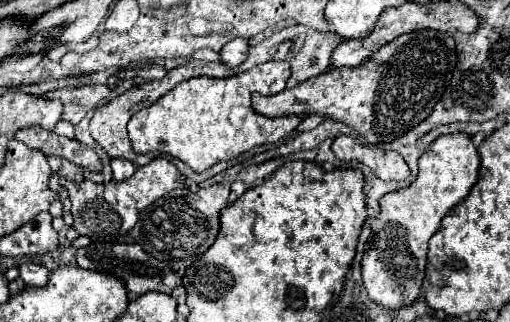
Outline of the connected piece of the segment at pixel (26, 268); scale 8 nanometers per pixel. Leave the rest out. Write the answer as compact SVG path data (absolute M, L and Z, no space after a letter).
M33 262L21 264L19 266L19 274L21 274L21 280L29 288L41 288L41 286L47 286L49 284L49 272L41 264L33 264Z

